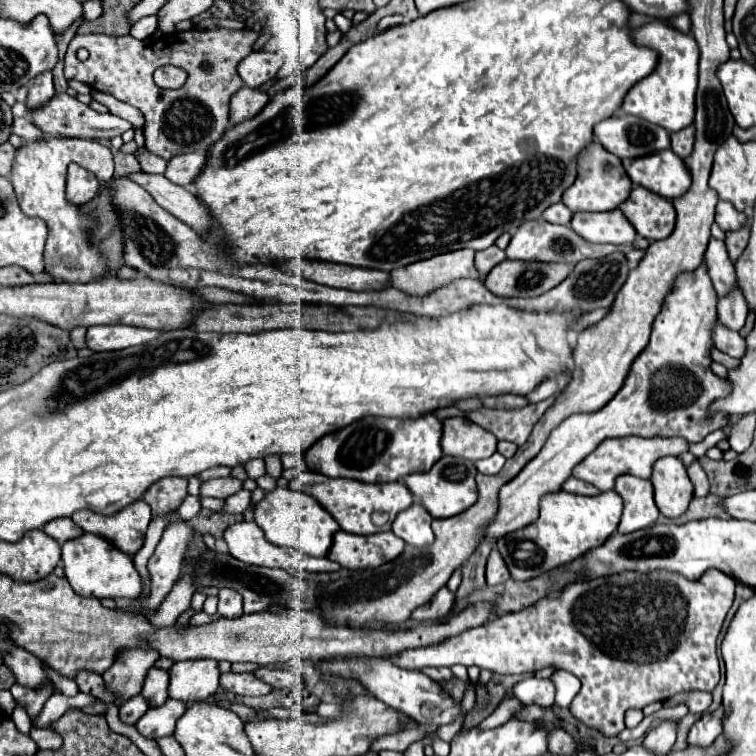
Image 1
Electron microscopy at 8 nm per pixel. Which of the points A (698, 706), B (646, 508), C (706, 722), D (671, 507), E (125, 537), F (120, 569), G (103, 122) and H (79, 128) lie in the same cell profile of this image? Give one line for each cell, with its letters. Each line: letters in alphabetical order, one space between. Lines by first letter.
A
B
C
D
E
F
G H

